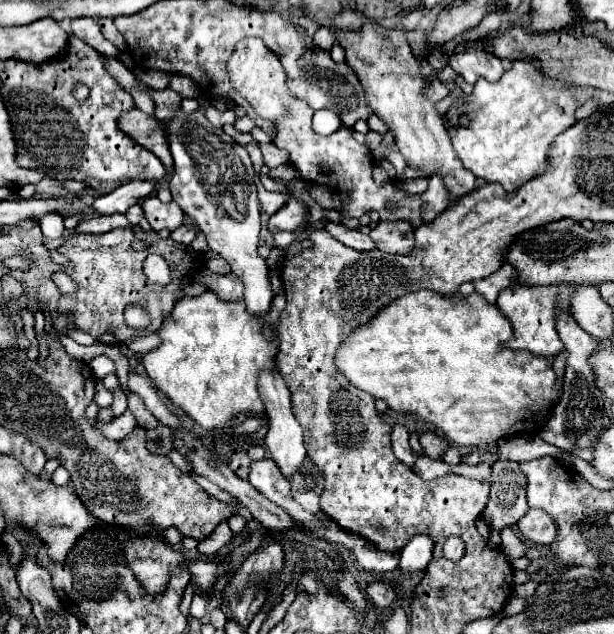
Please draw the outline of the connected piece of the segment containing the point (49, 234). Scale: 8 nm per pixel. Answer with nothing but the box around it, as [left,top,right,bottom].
[39,215,65,239]

